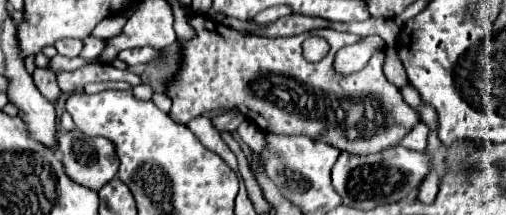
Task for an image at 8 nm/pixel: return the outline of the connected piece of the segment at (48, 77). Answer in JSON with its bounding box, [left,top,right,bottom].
[33,67,61,103]

